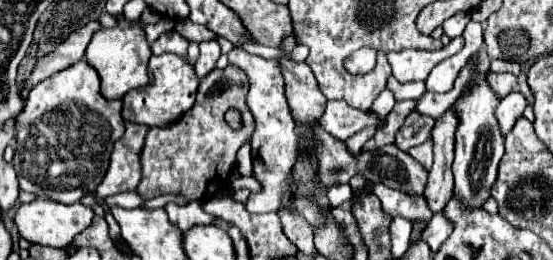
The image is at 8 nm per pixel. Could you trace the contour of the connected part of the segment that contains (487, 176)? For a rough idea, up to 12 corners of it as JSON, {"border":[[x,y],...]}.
{"border":[[474,70],[456,100],[453,194],[490,196],[504,154],[500,98]]}

